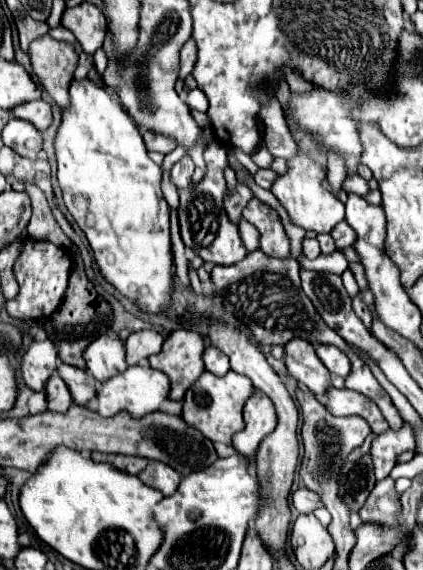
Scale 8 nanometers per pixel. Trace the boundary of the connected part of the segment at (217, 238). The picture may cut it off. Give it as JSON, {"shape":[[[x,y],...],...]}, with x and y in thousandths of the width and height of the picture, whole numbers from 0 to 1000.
{"shape":[[[499,249],[485,260],[485,288],[489,288],[489,305],[470,323],[452,323],[452,330],[433,330],[423,337],[423,389],[428,389],[428,414],[437,432],[456,435],[466,449],[475,449],[485,460],[504,463],[556,463],[584,449],[584,439],[570,425],[565,400],[537,386],[532,365],[527,365],[527,337],[532,337],[532,312],[527,312],[527,295],[537,291],[537,267],[513,253]]]}

